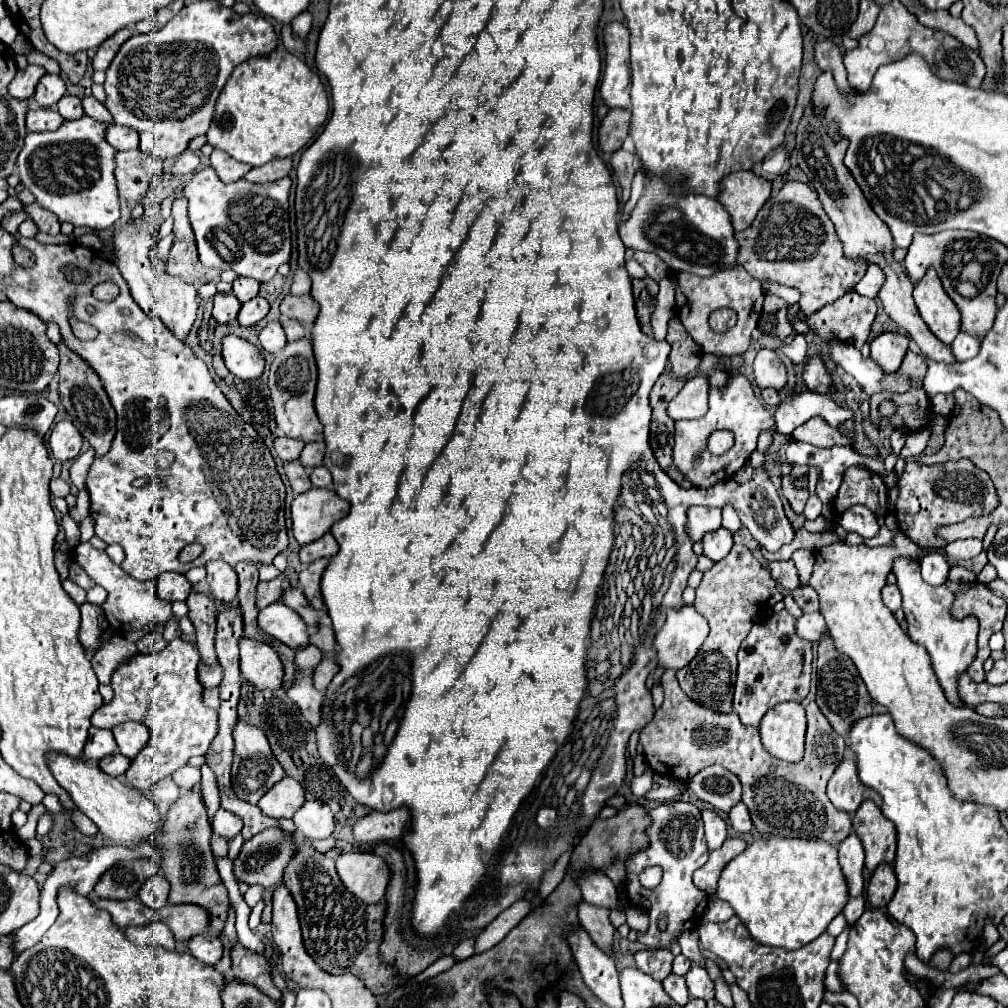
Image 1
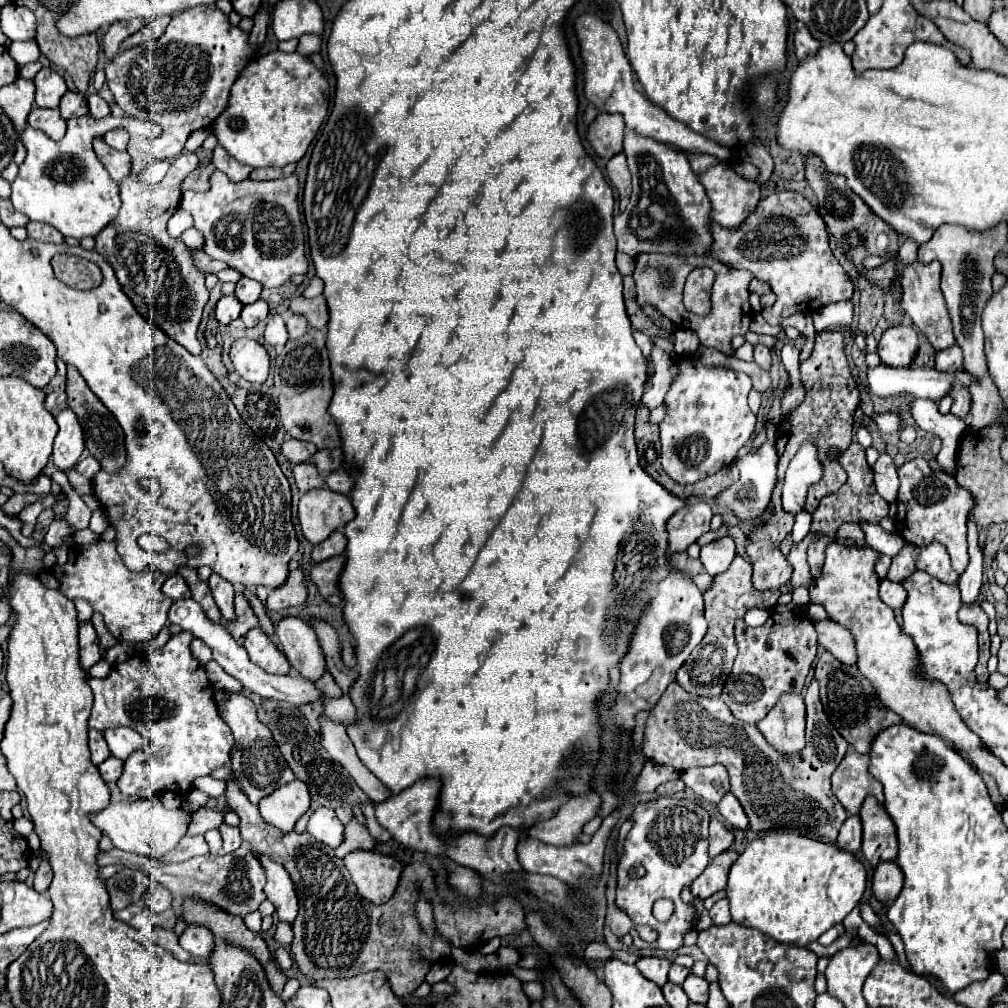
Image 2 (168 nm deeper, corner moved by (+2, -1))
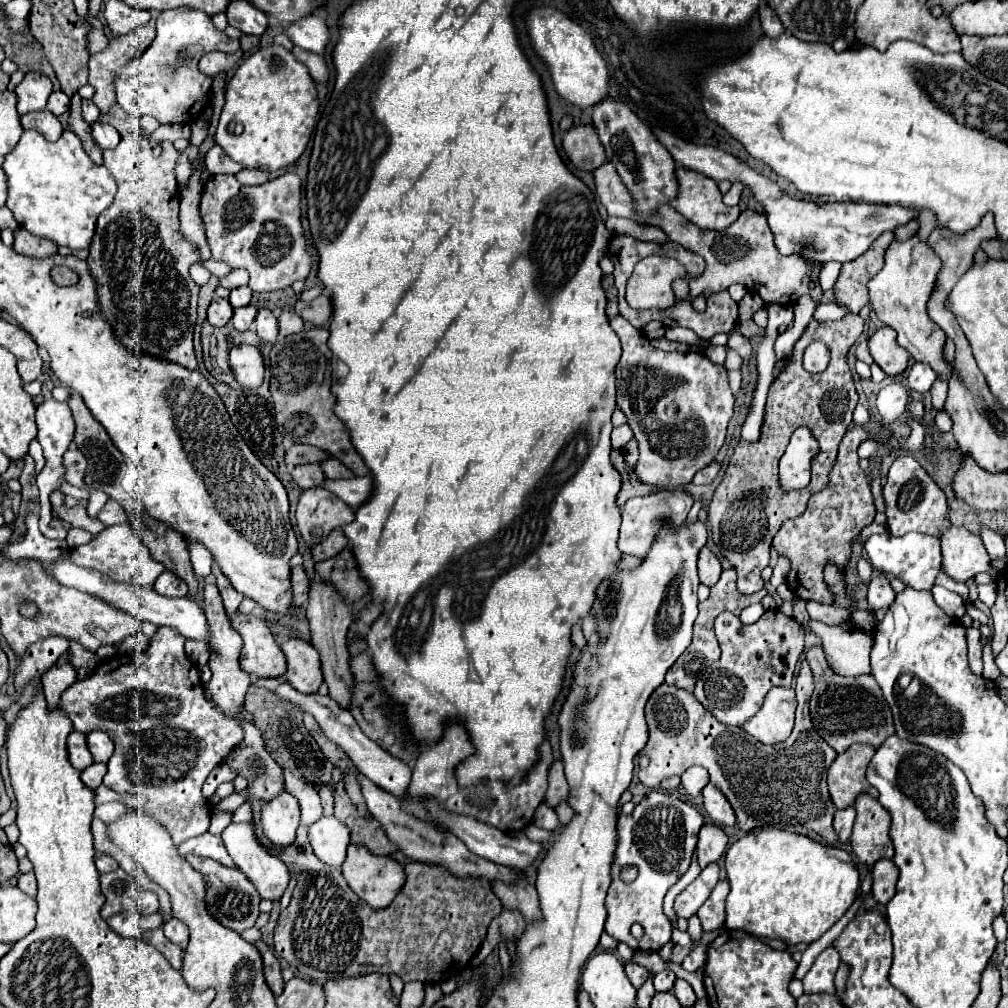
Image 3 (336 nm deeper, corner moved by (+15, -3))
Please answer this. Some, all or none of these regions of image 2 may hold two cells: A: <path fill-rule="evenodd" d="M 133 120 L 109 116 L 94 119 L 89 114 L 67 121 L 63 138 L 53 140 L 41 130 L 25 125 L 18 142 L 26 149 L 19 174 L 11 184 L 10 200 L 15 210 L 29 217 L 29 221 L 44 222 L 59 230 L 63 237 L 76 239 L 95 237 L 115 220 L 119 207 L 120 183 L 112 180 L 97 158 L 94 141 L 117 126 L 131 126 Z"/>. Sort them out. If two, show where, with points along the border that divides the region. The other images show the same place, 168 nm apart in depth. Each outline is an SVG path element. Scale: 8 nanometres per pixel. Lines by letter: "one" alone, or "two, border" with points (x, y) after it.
A: one

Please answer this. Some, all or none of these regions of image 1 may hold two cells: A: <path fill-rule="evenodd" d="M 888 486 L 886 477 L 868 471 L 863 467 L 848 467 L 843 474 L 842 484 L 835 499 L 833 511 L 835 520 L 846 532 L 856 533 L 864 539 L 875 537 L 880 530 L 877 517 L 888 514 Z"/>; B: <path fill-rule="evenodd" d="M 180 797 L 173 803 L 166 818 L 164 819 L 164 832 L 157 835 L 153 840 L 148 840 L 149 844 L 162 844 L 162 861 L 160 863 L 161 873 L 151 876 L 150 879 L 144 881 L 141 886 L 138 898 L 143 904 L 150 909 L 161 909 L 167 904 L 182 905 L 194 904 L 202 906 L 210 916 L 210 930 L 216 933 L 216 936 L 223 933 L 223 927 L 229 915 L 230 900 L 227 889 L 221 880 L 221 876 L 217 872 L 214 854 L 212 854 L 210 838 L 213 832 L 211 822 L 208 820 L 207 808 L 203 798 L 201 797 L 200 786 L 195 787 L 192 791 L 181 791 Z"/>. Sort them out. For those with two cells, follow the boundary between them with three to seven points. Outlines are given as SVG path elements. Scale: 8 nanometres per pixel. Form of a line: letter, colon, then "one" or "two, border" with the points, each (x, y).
A: two, border (835, 515), (847, 510), (854, 504), (862, 504), (876, 517)
B: two, border (162, 872), (169, 884), (168, 903)

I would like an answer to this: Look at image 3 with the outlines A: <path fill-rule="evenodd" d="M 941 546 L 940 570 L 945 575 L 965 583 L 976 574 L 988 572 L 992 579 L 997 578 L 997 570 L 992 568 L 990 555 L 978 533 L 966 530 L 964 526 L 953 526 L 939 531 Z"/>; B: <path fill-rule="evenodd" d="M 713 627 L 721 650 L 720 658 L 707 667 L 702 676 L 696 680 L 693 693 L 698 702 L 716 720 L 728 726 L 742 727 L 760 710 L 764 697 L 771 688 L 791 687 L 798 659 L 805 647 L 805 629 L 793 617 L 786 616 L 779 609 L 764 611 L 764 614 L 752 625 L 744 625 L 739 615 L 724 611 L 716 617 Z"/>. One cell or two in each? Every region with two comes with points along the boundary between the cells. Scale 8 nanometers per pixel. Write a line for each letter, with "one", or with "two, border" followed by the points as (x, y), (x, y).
A: one
B: one

